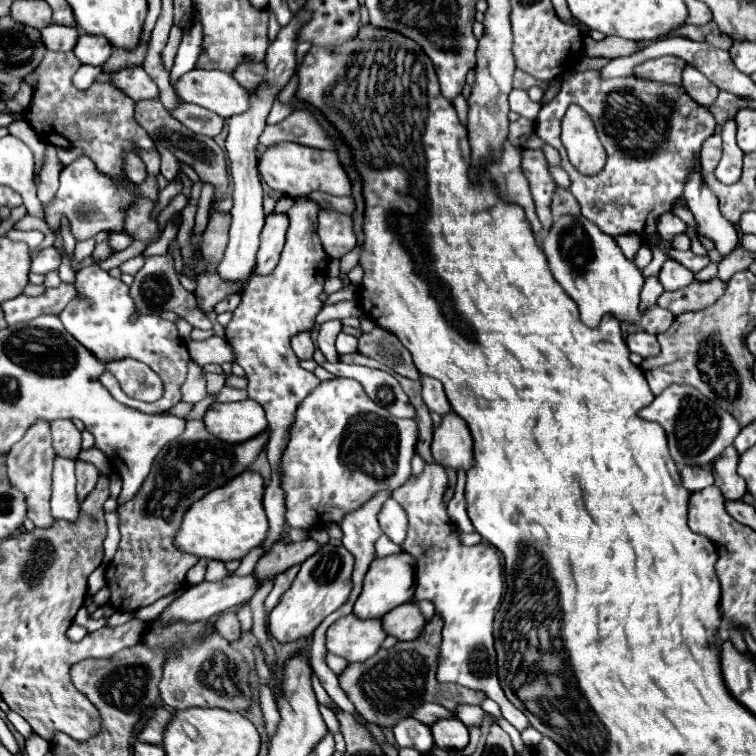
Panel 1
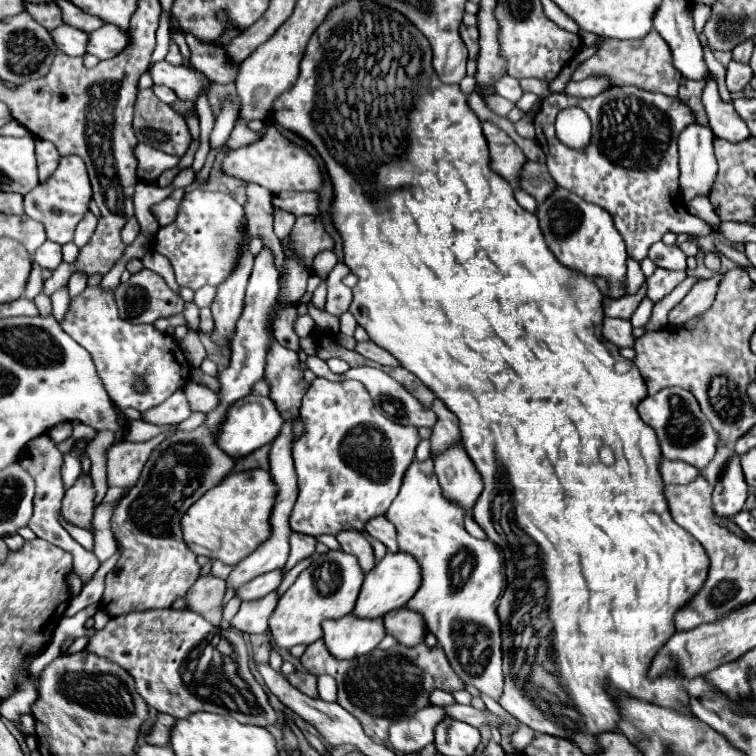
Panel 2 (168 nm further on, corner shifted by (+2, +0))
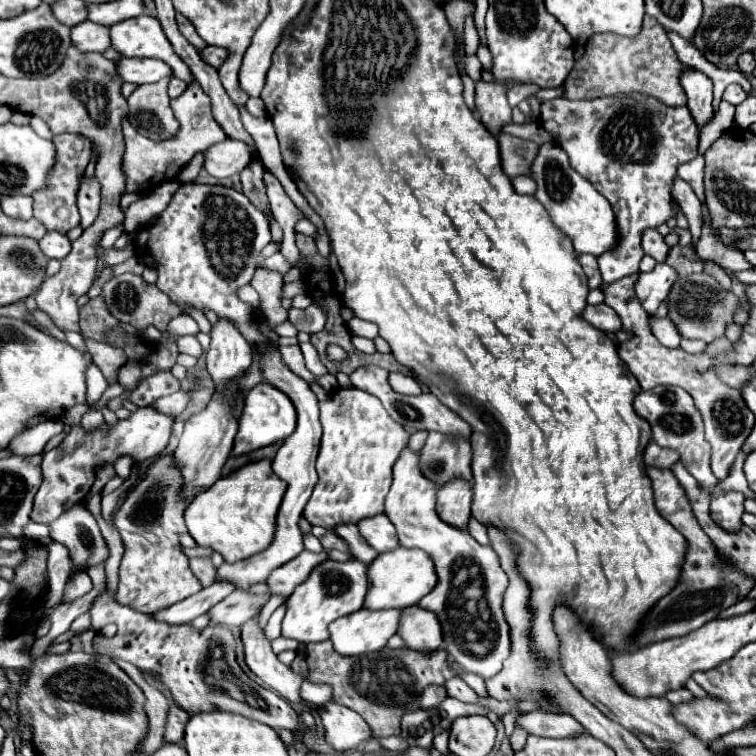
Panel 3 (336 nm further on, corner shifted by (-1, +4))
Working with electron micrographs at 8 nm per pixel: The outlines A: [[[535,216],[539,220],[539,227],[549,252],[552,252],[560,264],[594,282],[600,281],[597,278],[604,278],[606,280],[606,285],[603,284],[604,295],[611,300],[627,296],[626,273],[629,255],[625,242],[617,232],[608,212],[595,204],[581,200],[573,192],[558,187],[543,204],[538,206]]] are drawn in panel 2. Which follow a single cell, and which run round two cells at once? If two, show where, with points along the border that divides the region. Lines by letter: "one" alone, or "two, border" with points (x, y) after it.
A: one

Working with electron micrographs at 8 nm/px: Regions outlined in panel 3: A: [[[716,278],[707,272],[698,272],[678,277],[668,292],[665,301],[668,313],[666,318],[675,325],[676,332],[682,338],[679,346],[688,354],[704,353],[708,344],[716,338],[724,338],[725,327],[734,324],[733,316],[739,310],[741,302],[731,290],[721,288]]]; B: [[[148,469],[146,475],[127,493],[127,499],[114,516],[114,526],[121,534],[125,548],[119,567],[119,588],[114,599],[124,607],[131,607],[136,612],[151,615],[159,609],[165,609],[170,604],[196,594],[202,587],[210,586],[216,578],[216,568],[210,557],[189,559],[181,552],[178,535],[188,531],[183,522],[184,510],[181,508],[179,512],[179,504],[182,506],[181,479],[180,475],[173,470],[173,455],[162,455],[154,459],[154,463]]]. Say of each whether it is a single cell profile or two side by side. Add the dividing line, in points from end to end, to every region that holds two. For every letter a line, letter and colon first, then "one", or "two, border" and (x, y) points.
A: two, border (682, 338), (701, 339), (707, 344)
B: two, border (189, 559), (187, 568), (202, 586)

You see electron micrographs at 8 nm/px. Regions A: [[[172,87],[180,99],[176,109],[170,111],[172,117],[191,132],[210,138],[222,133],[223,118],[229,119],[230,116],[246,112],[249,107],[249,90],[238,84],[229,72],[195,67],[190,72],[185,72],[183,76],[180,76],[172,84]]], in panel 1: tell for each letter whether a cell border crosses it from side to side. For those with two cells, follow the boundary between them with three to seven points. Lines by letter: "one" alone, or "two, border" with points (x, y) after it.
A: two, border (180, 100), (206, 107), (222, 118)

